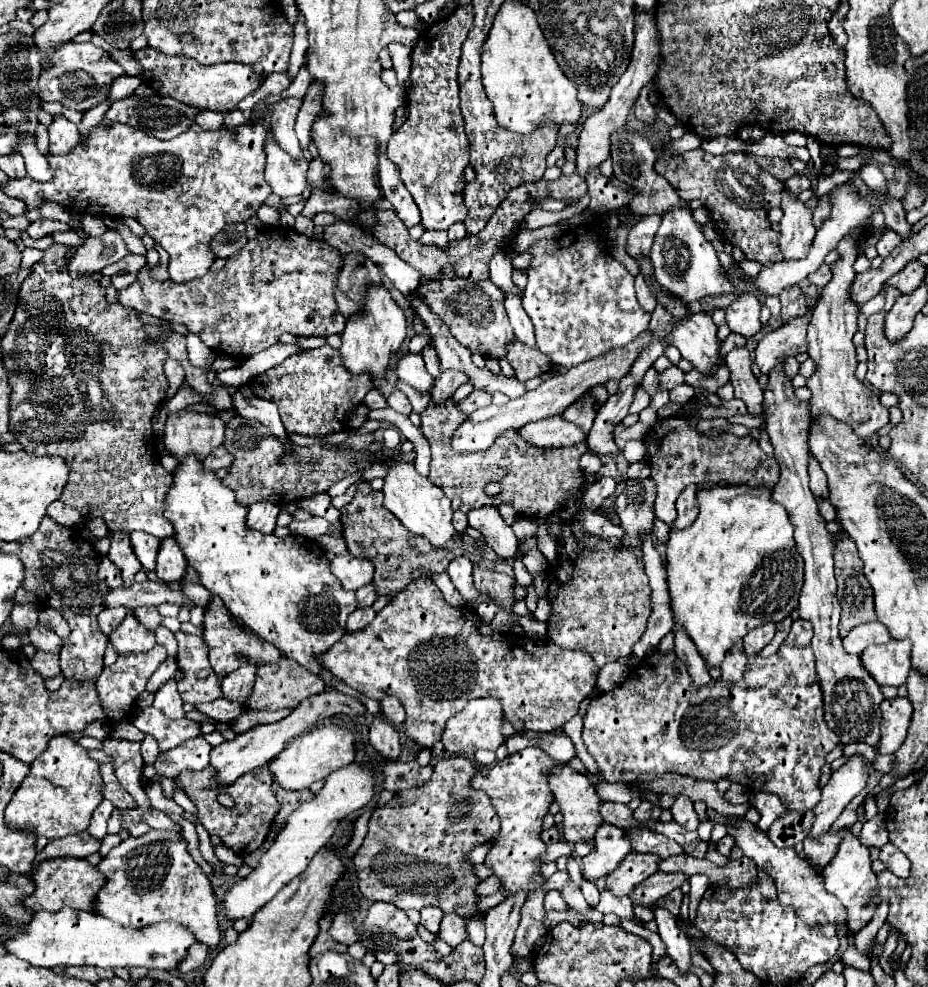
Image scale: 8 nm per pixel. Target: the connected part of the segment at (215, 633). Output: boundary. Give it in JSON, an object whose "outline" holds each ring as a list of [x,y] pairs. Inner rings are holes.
{"outline":[[[212,596],[210,604],[206,608],[206,620],[204,620],[204,634],[202,634],[202,638],[204,638],[204,642],[210,648],[210,664],[212,664],[212,670],[218,676],[226,676],[228,672],[236,670],[244,662],[244,658],[238,658],[238,656],[246,656],[246,660],[256,662],[256,664],[276,662],[282,656],[278,652],[278,648],[274,648],[272,644],[266,644],[266,640],[258,640],[258,636],[254,636],[248,630],[242,630],[240,626],[236,626],[230,620],[230,612],[226,610],[224,602],[218,596]]]}

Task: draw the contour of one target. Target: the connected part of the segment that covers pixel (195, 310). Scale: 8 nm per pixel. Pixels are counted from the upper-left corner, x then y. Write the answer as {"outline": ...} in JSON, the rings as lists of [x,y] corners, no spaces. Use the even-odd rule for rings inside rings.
{"outline":[[[262,228],[256,238],[248,240],[248,244],[230,256],[222,270],[208,272],[198,280],[190,280],[186,284],[176,284],[172,280],[156,280],[150,272],[150,266],[144,266],[138,272],[138,280],[124,290],[118,290],[118,302],[126,308],[132,308],[142,314],[150,314],[158,320],[186,324],[188,330],[200,340],[220,352],[234,358],[248,358],[276,344],[284,332],[292,332],[296,336],[330,336],[340,334],[344,330],[346,318],[336,306],[332,284],[342,268],[340,252],[328,246],[326,242],[318,242],[306,238],[296,230],[286,228]]]}

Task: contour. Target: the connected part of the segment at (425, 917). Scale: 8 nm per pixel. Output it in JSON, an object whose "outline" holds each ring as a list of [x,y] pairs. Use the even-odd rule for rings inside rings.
{"outline":[[[428,906],[428,908],[422,908],[422,910],[420,910],[420,914],[422,914],[420,924],[422,924],[426,930],[430,930],[432,934],[438,934],[438,932],[440,932],[440,922],[442,922],[444,912],[442,912],[440,908]]]}

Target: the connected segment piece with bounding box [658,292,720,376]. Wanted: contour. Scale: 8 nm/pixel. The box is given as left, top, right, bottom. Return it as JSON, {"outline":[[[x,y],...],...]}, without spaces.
{"outline":[[[664,292],[658,294],[658,302],[666,304],[668,310],[672,312],[672,316],[678,320],[678,326],[676,326],[676,330],[672,334],[672,344],[680,350],[682,358],[688,360],[694,366],[694,370],[698,370],[700,374],[712,376],[712,368],[718,366],[718,360],[720,360],[720,340],[716,336],[716,324],[712,322],[712,318],[708,314],[698,312],[698,314],[692,314],[688,320],[684,320],[684,316],[686,316],[686,304],[680,298],[666,296]]]}

